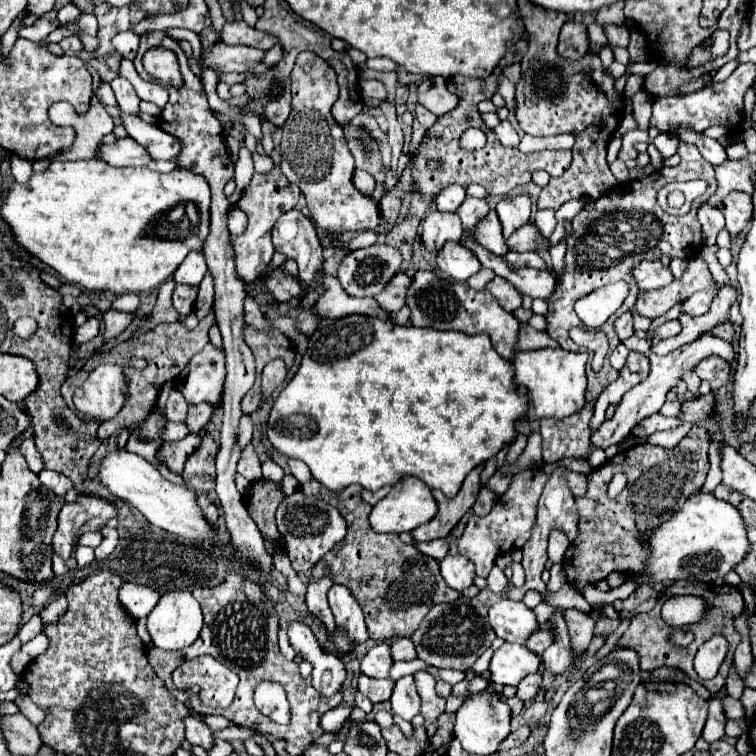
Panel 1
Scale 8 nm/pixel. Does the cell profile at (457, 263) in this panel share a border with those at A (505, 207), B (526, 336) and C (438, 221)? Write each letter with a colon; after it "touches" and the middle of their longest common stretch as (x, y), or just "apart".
A: apart
B: apart
C: touches (445, 243)

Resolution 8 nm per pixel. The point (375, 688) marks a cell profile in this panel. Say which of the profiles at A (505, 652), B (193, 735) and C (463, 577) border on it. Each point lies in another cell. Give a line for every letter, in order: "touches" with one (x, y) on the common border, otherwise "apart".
A: apart
B: apart
C: apart

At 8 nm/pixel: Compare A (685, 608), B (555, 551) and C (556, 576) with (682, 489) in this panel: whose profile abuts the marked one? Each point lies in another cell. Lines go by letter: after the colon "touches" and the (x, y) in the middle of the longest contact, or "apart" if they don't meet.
A: apart
B: touches (565, 551)
C: touches (564, 572)

